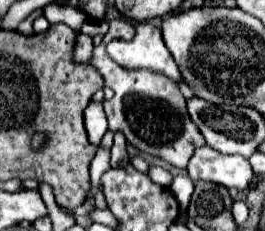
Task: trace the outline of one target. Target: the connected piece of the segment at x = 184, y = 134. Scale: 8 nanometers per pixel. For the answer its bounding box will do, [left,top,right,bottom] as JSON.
[90,18,206,168]

